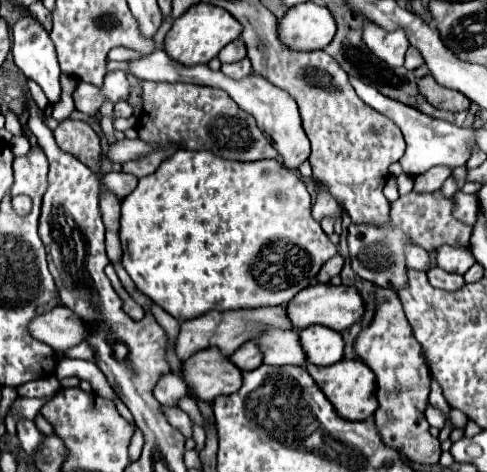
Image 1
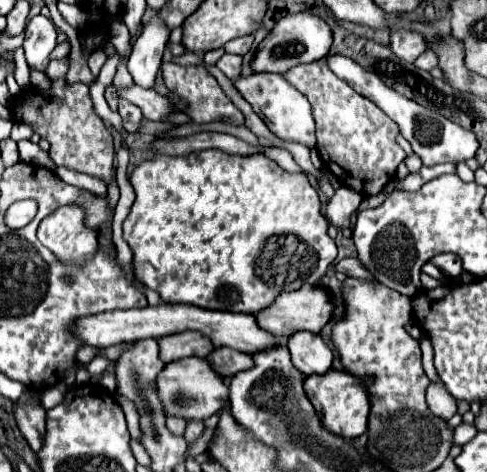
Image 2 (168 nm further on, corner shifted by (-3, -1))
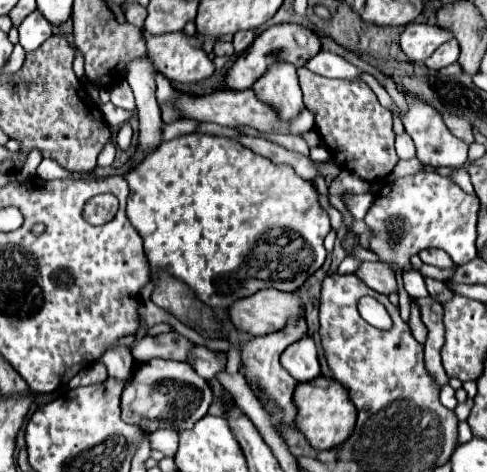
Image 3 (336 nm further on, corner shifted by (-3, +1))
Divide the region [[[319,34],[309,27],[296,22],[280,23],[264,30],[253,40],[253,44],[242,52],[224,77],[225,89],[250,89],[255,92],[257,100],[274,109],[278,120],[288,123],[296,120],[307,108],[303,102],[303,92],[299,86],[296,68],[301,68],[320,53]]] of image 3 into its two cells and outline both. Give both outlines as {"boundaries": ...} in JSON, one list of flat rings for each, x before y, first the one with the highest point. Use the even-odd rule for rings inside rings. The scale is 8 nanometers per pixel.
{"boundaries":[[[296,22,273,25,257,36,253,40,253,44,245,52,234,58,235,62,224,77,223,83,225,89,243,90,252,88,255,81,260,79,270,69,270,65,273,65,273,63,285,62,290,63,296,68,301,68,311,58,315,57,317,53,322,51,321,45,319,34,305,25]],[[277,62,252,85,257,100,274,109,278,120,288,123,296,120,307,108,299,86,296,67,290,63]]]}

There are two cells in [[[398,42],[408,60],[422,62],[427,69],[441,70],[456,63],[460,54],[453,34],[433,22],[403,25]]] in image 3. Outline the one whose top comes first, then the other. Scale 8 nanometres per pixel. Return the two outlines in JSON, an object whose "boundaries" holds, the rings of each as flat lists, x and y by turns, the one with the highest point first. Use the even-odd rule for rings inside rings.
{"boundaries":[[[414,21,403,25,400,34,400,49,408,60,423,62,439,48,440,45,453,38,449,31,441,29,433,22,420,23]],[[455,38,449,39,449,41,440,45,428,59,425,59,422,63,425,64,427,69,441,70,443,67,447,67,452,63,458,61,460,54,459,44]]]}

